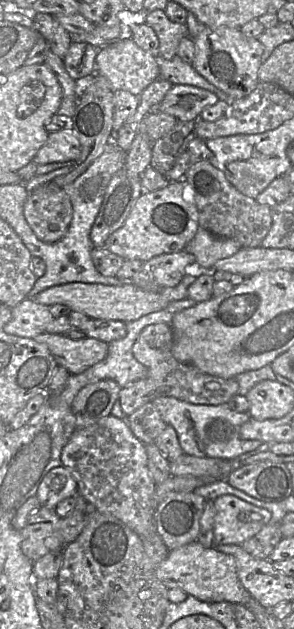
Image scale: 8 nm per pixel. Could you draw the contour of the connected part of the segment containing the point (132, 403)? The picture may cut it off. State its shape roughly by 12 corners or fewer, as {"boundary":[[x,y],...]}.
{"boundary":[[168,323],[146,326],[132,347],[147,375],[121,388],[126,416],[157,397],[227,403],[239,391],[172,355]]}

